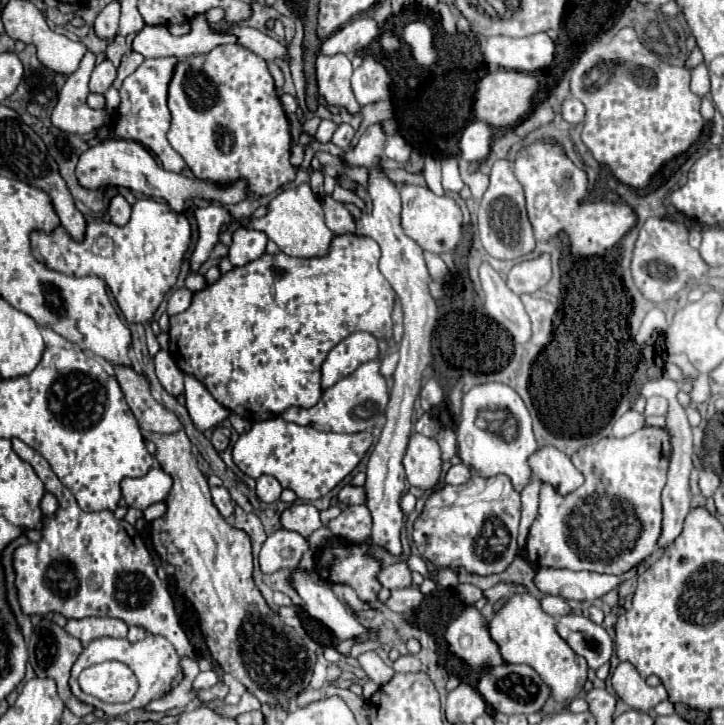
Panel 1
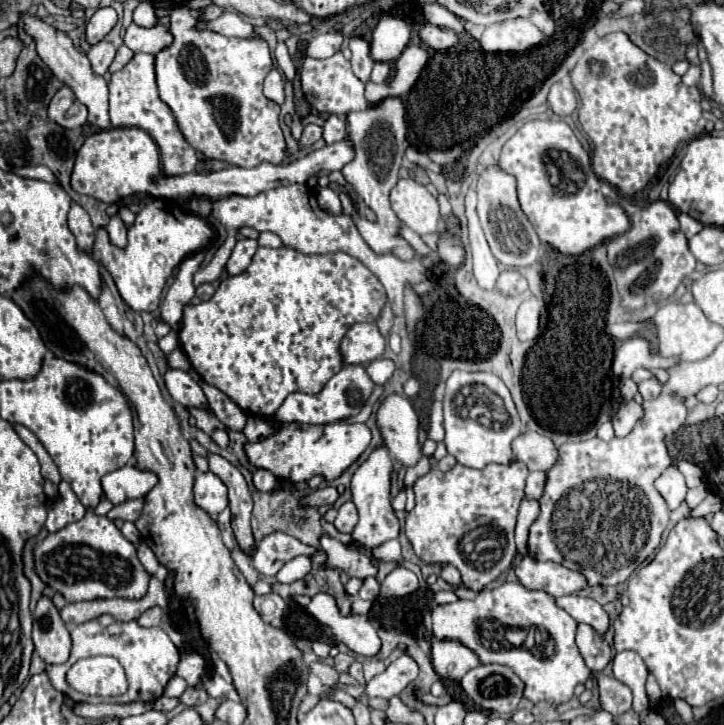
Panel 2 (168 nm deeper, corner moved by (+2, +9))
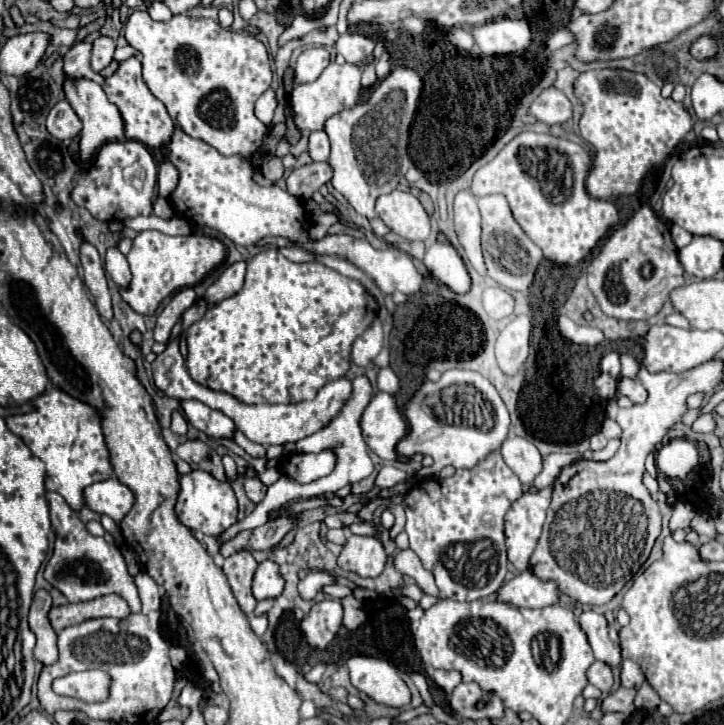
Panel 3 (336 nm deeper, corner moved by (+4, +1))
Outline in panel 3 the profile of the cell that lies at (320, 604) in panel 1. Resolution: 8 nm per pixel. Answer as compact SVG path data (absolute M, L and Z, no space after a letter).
M352 656L346 664L350 670L352 686L364 692L374 702L390 708L404 708L410 704L410 690L390 662Z

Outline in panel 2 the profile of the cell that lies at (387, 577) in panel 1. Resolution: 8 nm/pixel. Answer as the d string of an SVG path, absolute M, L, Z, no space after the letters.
M322 534L320 536L320 544L326 552L326 562L324 568L340 568L344 570L348 576L356 576L356 578L368 578L368 576L376 576L378 574L378 564L368 558L364 552L360 550L350 550L346 548L340 540L336 540L330 534Z

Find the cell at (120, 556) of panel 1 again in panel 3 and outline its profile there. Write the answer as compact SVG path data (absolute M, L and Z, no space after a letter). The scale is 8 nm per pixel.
M47 492L46 498L50 502L50 519L52 528L56 530L56 544L54 554L44 570L44 578L54 588L58 588L68 598L68 602L94 600L104 594L120 594L128 602L130 612L140 612L138 590L134 586L134 580L126 572L126 562L120 550L104 538L88 534L84 522L80 522L78 514L66 504L66 500L58 492Z

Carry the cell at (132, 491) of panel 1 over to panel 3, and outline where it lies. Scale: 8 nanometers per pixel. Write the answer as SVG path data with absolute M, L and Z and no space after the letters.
M112 476L104 482L96 482L84 488L84 502L90 510L98 514L106 514L112 520L116 520L120 529L120 520L128 514L128 510L134 504L134 494L130 492L130 488L118 482L116 476Z

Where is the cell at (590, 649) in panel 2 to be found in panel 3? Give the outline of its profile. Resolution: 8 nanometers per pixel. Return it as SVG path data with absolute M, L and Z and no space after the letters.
M594 662L588 670L588 680L590 684L594 684L596 688L602 690L602 694L610 694L612 692L612 686L614 686L614 676L612 676L612 670L602 664L602 662Z

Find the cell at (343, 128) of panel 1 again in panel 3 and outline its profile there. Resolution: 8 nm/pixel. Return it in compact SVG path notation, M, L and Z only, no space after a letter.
M318 130L318 132L312 132L312 134L310 134L310 140L308 140L308 154L310 154L312 162L326 162L326 160L328 160L330 142L328 142L326 132Z

